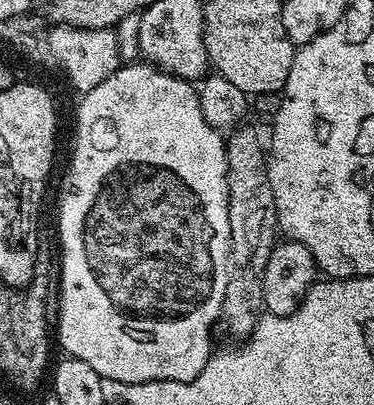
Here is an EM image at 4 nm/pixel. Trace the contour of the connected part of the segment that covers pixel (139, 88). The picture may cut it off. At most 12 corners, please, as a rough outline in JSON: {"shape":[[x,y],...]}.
{"shape":[[129,61],[80,96],[66,356],[191,381],[221,319],[225,139]]}

